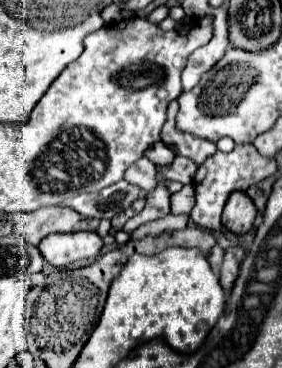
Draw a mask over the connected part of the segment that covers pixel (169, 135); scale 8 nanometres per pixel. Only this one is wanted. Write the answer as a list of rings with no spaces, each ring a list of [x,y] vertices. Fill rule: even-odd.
[[[174,100],[168,105],[168,119],[162,127],[160,139],[164,143],[174,145],[178,155],[188,157],[190,161],[194,161],[200,167],[204,163],[204,159],[208,159],[216,151],[216,143],[210,141],[210,139],[202,139],[202,137],[196,137],[196,135],[184,135],[182,131],[178,131],[178,127],[176,127],[177,113],[178,102]]]

